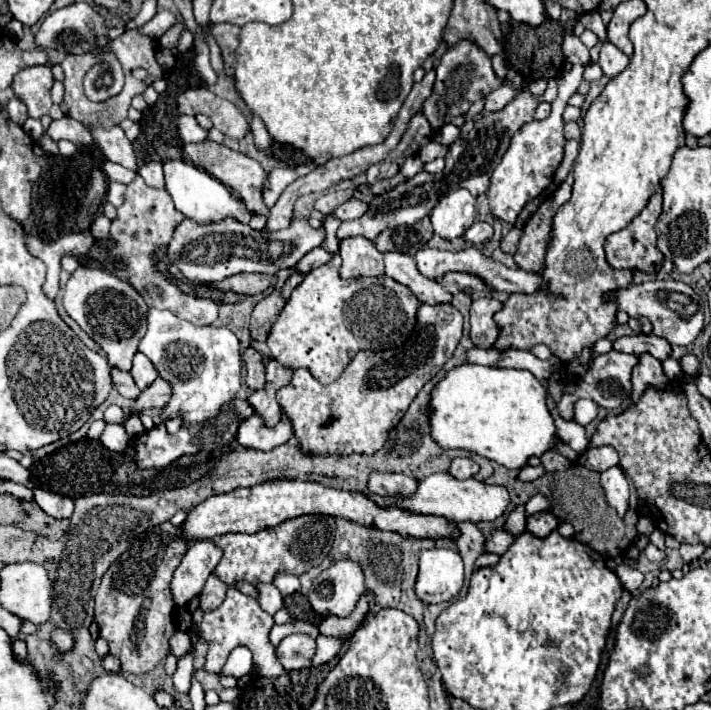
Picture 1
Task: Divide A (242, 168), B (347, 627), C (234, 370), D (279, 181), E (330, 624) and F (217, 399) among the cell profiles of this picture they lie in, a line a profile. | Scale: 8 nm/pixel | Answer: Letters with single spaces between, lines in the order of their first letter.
A
B E
C F
D

